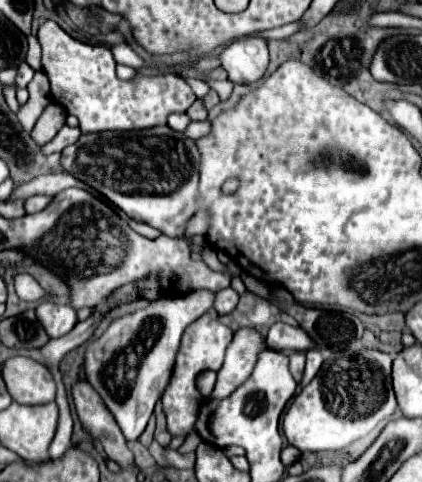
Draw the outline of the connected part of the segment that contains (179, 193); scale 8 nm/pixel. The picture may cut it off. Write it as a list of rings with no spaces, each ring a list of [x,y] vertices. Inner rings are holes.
[[[168,126],[132,132],[82,134],[76,144],[62,150],[62,168],[90,188],[104,194],[132,220],[146,222],[166,236],[184,236],[188,218],[198,210],[198,162],[194,140]]]

